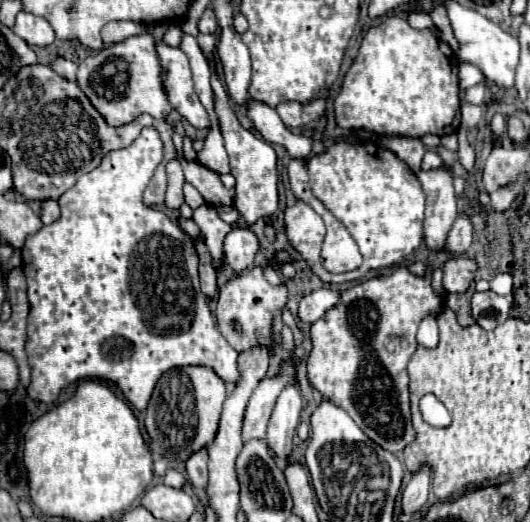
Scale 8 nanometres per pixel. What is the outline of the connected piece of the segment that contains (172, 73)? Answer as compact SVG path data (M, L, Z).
M165 43L157 45L157 53L165 69L163 83L173 109L177 109L193 127L199 127L199 129L209 127L211 125L209 113L197 101L197 95L193 91L191 67L189 67L187 55L181 49L167 47Z

